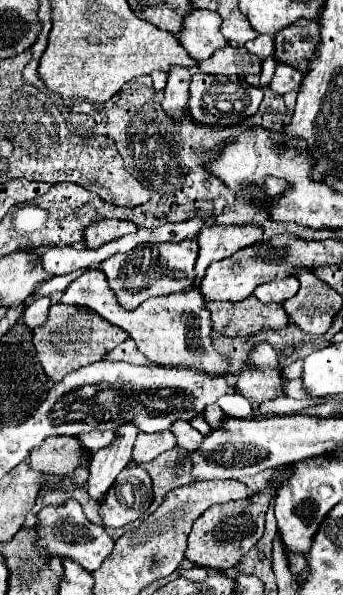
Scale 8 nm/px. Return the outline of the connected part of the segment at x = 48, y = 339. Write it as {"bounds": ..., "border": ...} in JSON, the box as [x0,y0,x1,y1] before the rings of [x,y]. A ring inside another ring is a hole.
{"bounds":[33,304,129,382],"border":[[[55,304],[49,308],[47,322],[33,332],[33,346],[45,374],[53,382],[61,382],[61,378],[67,372],[103,360],[107,352],[111,352],[117,344],[121,344],[127,338],[129,334],[125,330],[109,324],[91,308],[83,308],[75,304]]]}

